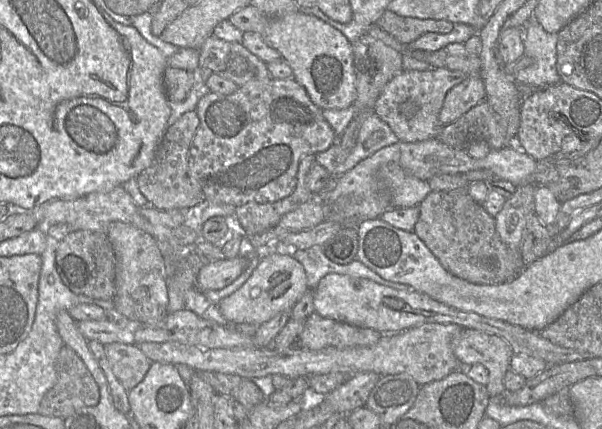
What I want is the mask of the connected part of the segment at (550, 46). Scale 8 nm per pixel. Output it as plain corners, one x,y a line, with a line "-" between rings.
534,16
523,29
523,56
533,58
534,62
519,70
515,75
515,81
520,87
526,88
543,88
559,83
561,79
557,71
558,33
547,32

